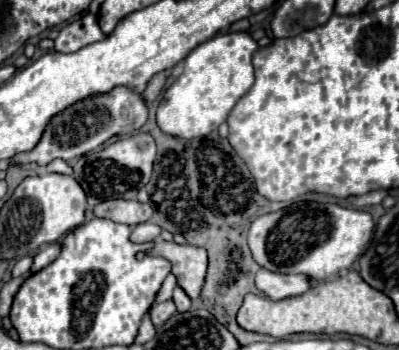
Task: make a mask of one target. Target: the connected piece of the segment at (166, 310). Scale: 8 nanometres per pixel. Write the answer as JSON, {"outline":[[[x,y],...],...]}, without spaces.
{"outline":[[[168,299],[168,301],[164,301],[164,303],[156,303],[156,305],[152,307],[152,311],[150,311],[150,319],[152,319],[154,325],[162,325],[162,323],[166,323],[174,313],[176,313],[176,305],[174,305],[172,299]]]}

